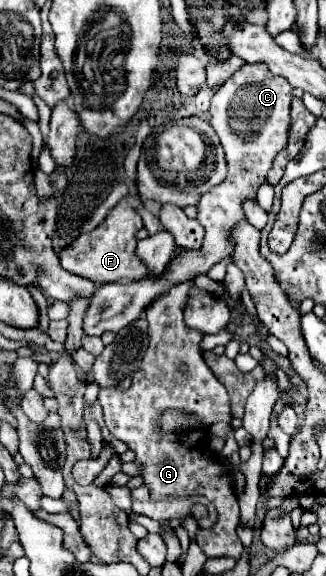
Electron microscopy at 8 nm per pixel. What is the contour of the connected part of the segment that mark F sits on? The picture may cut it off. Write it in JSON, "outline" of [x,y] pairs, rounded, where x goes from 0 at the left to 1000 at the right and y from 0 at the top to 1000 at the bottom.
{"outline":[[[393,342],[368,345],[362,356],[337,363],[325,380],[276,405],[252,405],[215,429],[190,432],[178,439],[184,460],[227,477],[264,481],[288,488],[294,495],[319,491],[380,491],[380,488],[411,488],[436,484],[448,477],[442,460],[417,450],[417,405],[436,398],[436,377],[423,366],[393,352]]]}

